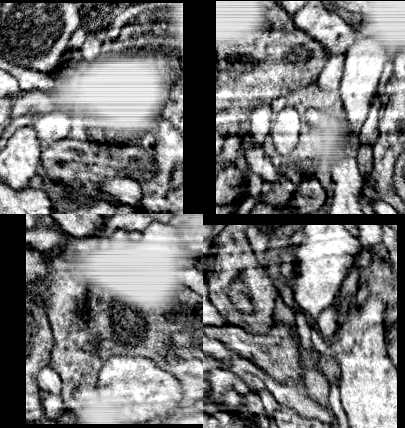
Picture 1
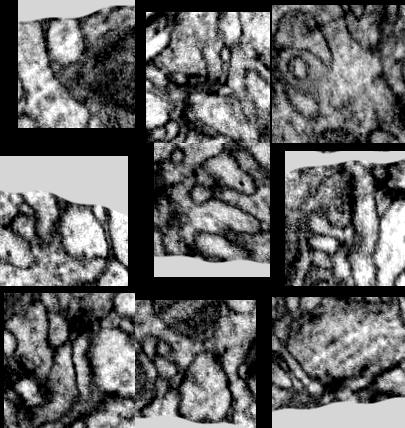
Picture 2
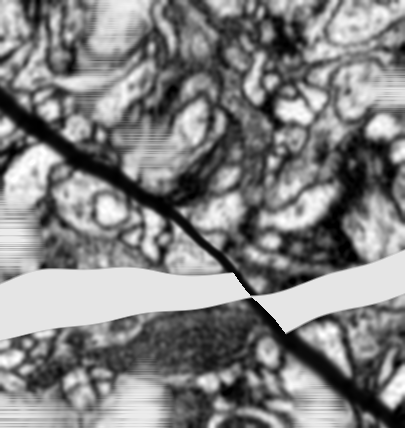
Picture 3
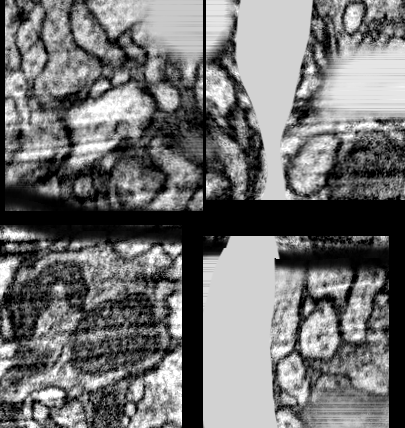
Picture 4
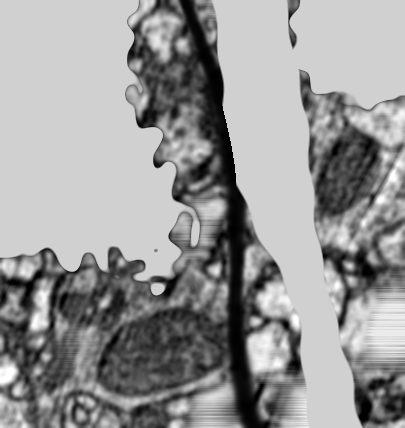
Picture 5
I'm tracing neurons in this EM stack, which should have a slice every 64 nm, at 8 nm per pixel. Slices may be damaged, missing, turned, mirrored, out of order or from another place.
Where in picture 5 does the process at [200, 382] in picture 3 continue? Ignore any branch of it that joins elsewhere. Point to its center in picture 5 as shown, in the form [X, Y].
[177, 408]

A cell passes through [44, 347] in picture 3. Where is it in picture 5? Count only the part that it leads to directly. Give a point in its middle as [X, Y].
[37, 344]

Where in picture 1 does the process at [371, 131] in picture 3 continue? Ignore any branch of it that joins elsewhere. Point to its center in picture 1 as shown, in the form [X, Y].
[54, 406]

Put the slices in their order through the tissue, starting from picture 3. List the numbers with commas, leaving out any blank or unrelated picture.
3, 1, 5, 4, 2

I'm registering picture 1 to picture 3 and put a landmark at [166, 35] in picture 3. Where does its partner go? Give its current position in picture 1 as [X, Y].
[319, 352]

